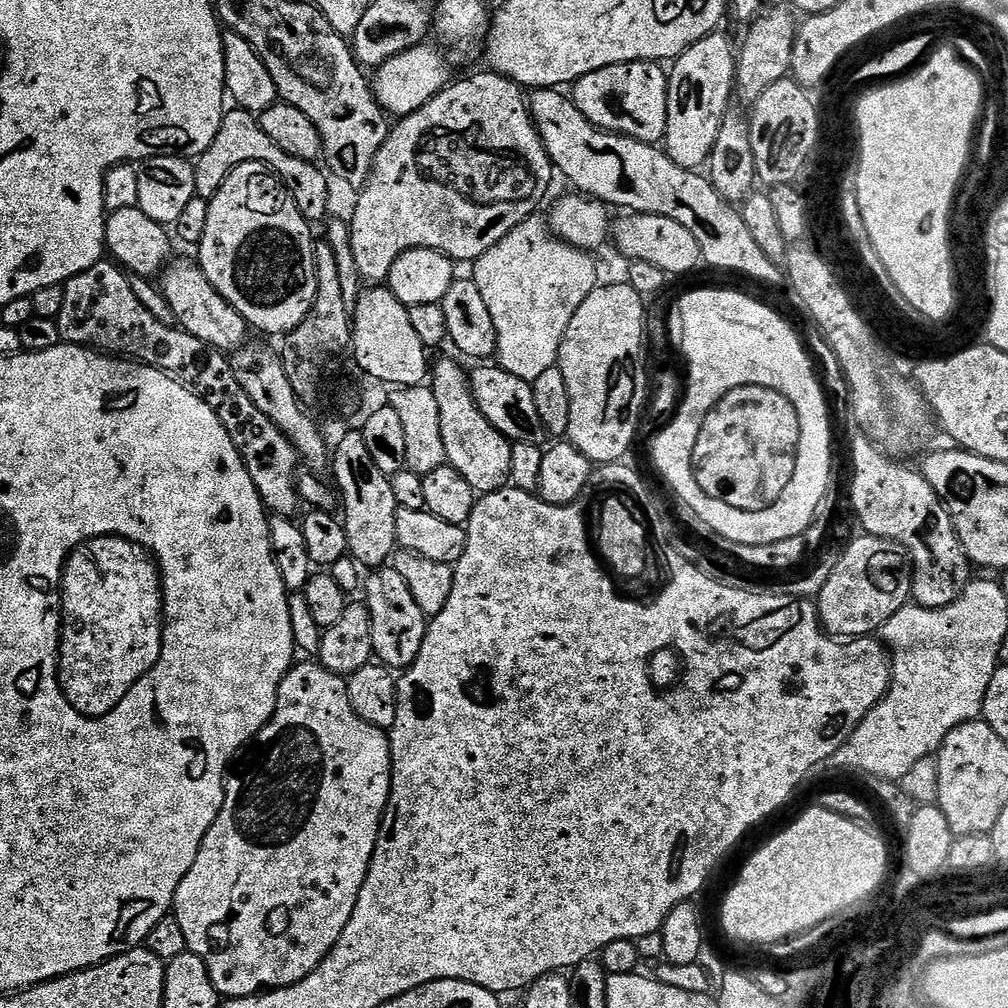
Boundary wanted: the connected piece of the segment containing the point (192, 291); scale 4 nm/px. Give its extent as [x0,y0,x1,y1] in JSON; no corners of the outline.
[162,259,250,354]

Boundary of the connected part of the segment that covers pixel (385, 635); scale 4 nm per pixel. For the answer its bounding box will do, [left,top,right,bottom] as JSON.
[364,566,428,670]

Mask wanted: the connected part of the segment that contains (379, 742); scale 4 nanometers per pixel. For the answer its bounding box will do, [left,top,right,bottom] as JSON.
[174,662,392,998]

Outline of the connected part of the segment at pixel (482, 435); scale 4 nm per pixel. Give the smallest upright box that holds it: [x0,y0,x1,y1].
[430,360,512,494]

